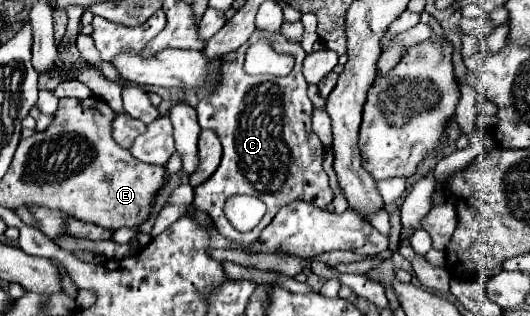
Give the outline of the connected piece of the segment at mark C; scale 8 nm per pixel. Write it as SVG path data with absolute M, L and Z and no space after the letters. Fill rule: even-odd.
M254 31L242 47L224 55L218 89L196 105L200 127L212 129L218 135L224 147L224 155L216 173L194 189L194 207L210 213L216 229L224 235L224 239L238 243L240 249L246 249L252 241L256 241L260 231L268 227L268 223L284 205L300 199L316 207L328 207L334 199L328 175L322 169L324 145L312 131L312 101L306 95L308 83L302 75L304 57L306 55L302 47L296 41L288 41L282 33ZM262 37L274 39L276 51L292 53L296 57L296 65L290 75L270 77L248 75L244 71L244 53L248 45ZM230 195L256 195L266 203L268 211L254 231L242 235L228 223L222 209Z

